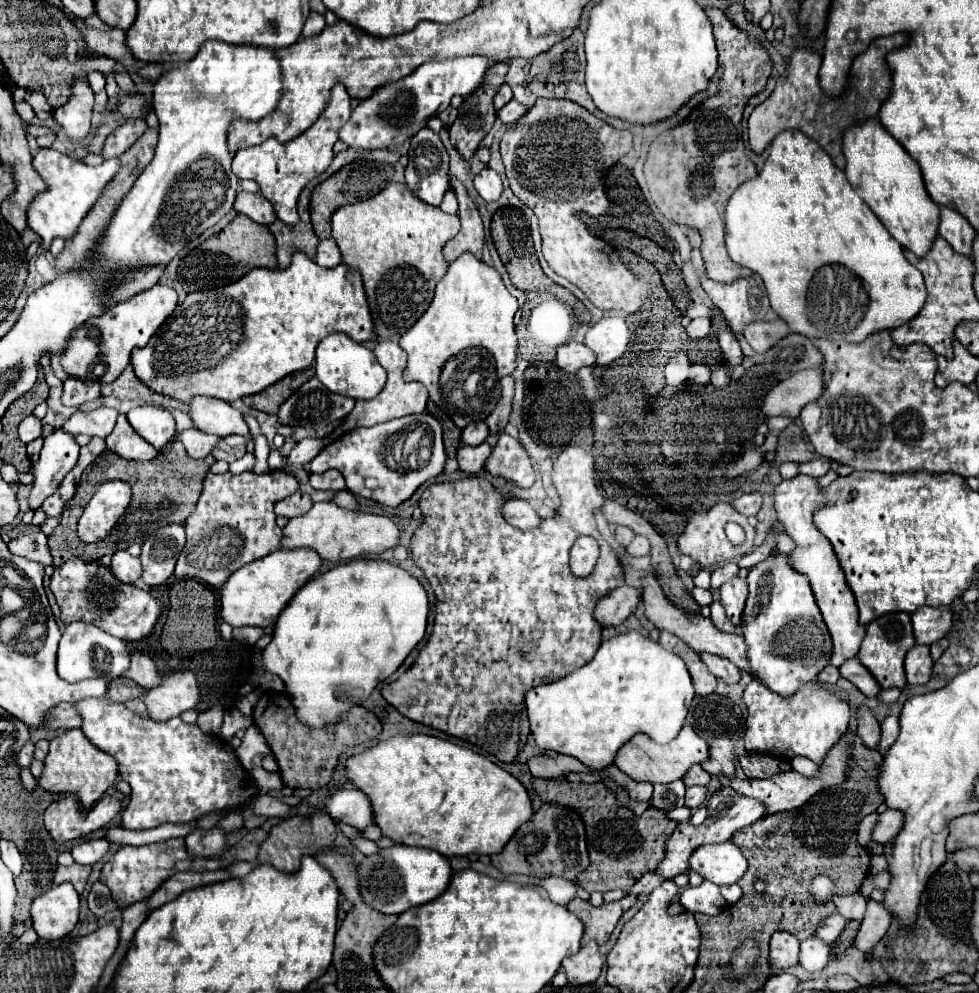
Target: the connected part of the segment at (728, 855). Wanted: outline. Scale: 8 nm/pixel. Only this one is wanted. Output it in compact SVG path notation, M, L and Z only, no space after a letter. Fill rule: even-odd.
M733 841L719 845L703 845L689 859L691 871L713 881L715 885L733 885L747 871L747 859Z

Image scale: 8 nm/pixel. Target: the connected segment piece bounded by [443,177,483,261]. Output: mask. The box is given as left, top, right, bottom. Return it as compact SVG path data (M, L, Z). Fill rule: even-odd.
M457 177L451 179L451 187L453 187L455 195L457 195L457 201L459 201L461 229L459 229L459 233L451 241L445 243L443 255L445 255L447 261L457 259L465 251L481 257L481 247L483 247L483 221L481 221L481 215L477 211L477 205L473 203L473 199L469 197L467 189L463 187L463 183Z

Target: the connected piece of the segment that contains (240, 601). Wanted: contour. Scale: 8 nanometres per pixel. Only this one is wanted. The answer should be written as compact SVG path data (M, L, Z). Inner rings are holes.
M277 549L271 555L265 555L259 561L253 561L239 571L235 571L221 589L221 617L231 627L271 627L275 625L281 611L293 599L293 595L303 587L311 577L317 575L321 567L321 557L307 549Z

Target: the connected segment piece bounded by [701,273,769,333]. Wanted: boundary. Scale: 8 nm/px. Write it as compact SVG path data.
M757 273L735 279L735 283L715 283L713 279L703 279L701 285L711 301L723 311L723 317L733 333L741 333L747 323L763 319L769 309L765 285Z

